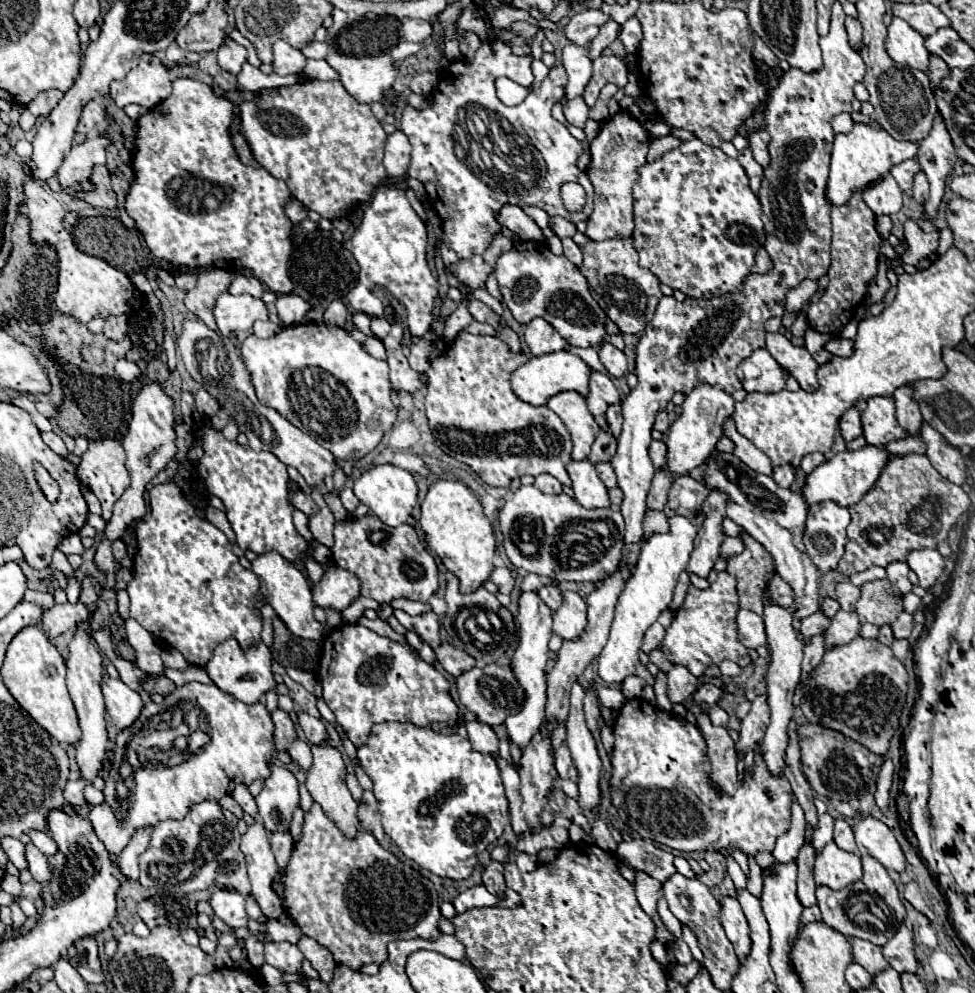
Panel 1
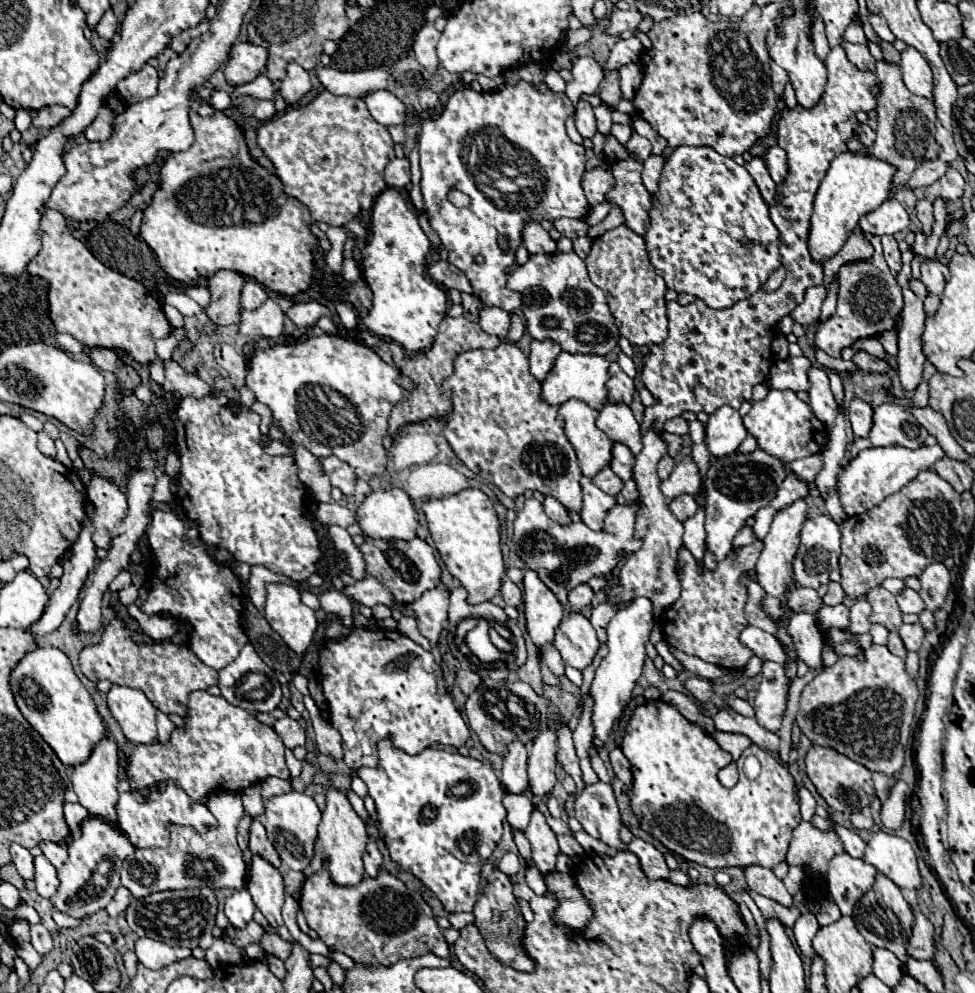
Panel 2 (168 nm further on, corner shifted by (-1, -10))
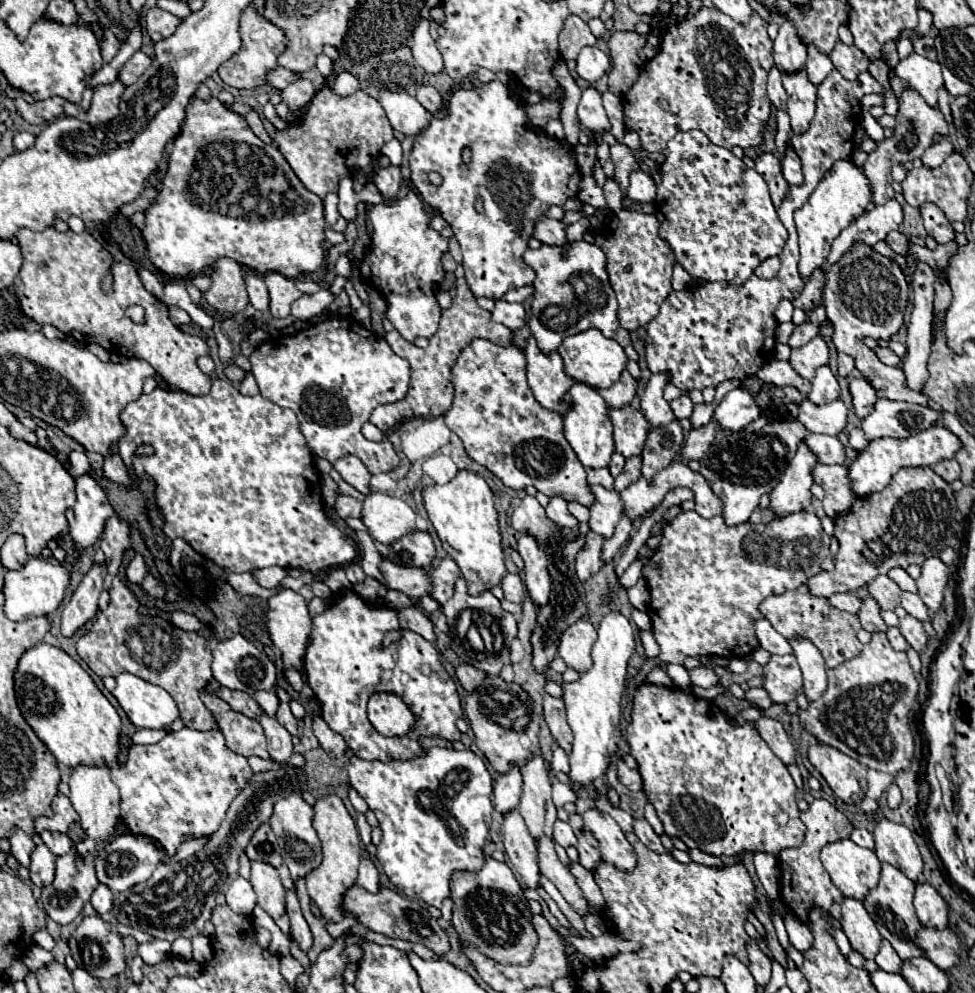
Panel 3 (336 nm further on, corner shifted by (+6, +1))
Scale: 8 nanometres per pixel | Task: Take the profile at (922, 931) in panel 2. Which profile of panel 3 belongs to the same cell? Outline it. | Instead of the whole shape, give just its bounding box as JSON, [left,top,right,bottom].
[913,883,947,929]

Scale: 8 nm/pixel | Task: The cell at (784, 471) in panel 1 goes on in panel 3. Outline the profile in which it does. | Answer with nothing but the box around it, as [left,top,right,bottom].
[803,433,845,465]

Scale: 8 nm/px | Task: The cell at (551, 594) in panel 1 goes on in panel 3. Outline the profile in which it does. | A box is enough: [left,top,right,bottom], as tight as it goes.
[575,533,603,581]

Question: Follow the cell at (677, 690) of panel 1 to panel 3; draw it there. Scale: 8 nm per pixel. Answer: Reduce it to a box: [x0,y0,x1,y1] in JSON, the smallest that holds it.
[689,665,717,687]

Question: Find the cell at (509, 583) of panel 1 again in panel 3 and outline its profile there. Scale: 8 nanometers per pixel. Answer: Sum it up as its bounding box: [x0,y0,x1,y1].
[501,573,525,603]

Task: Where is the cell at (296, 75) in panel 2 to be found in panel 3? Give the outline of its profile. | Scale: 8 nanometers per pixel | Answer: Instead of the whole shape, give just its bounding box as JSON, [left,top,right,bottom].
[281,77,315,109]

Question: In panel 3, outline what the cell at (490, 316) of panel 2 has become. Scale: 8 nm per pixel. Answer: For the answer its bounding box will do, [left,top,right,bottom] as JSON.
[491,299,525,331]

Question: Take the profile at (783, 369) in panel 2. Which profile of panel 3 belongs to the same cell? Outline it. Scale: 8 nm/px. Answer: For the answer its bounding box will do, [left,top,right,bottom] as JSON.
[789,337,829,381]

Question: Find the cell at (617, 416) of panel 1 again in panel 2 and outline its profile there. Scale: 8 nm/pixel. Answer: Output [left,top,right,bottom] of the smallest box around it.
[610,444,634,482]

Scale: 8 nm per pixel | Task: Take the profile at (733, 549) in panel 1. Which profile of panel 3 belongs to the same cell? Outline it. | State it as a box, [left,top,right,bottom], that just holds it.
[811,465,857,519]

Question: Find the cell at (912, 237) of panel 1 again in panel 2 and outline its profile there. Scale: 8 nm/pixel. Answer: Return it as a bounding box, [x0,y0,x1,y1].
[922,260,948,316]

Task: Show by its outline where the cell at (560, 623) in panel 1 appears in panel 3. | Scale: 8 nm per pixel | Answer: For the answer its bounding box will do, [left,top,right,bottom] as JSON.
[557,617,595,673]

